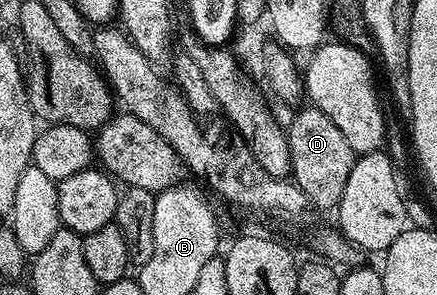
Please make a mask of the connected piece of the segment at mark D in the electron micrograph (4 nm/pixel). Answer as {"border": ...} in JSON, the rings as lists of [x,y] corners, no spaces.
{"border":[[[312,104],[298,109],[287,129],[290,146],[290,168],[292,181],[307,196],[310,207],[321,210],[336,211],[339,200],[343,200],[343,188],[347,188],[347,176],[351,176],[351,168],[357,163],[358,154],[347,144],[343,132],[331,121],[327,112],[319,112]]]}

